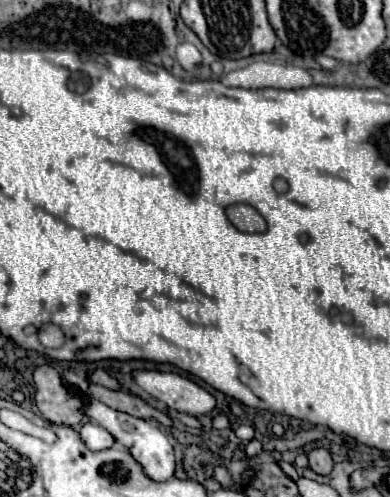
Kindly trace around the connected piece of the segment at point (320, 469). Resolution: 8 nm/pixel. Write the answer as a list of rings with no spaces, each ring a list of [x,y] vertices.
[[[314,448],[308,452],[308,460],[310,460],[310,468],[318,474],[328,474],[334,466],[330,452],[326,448]]]

